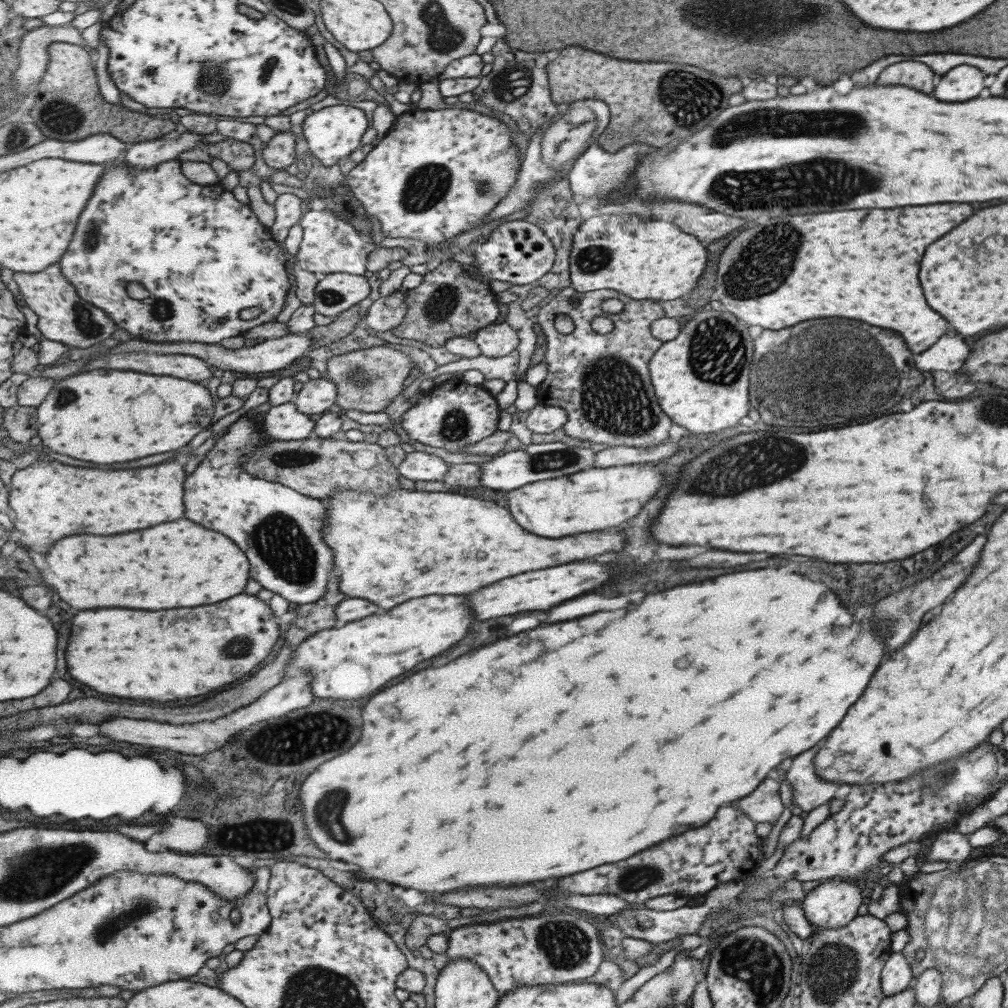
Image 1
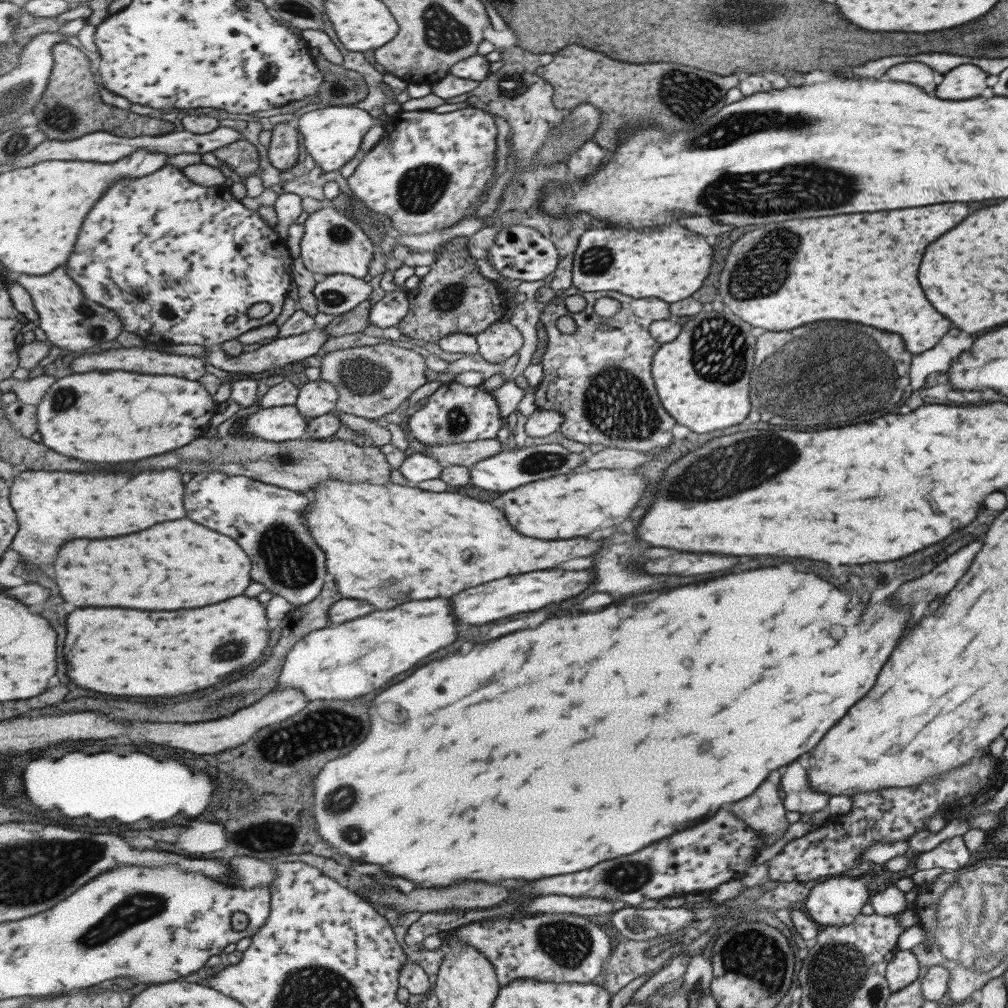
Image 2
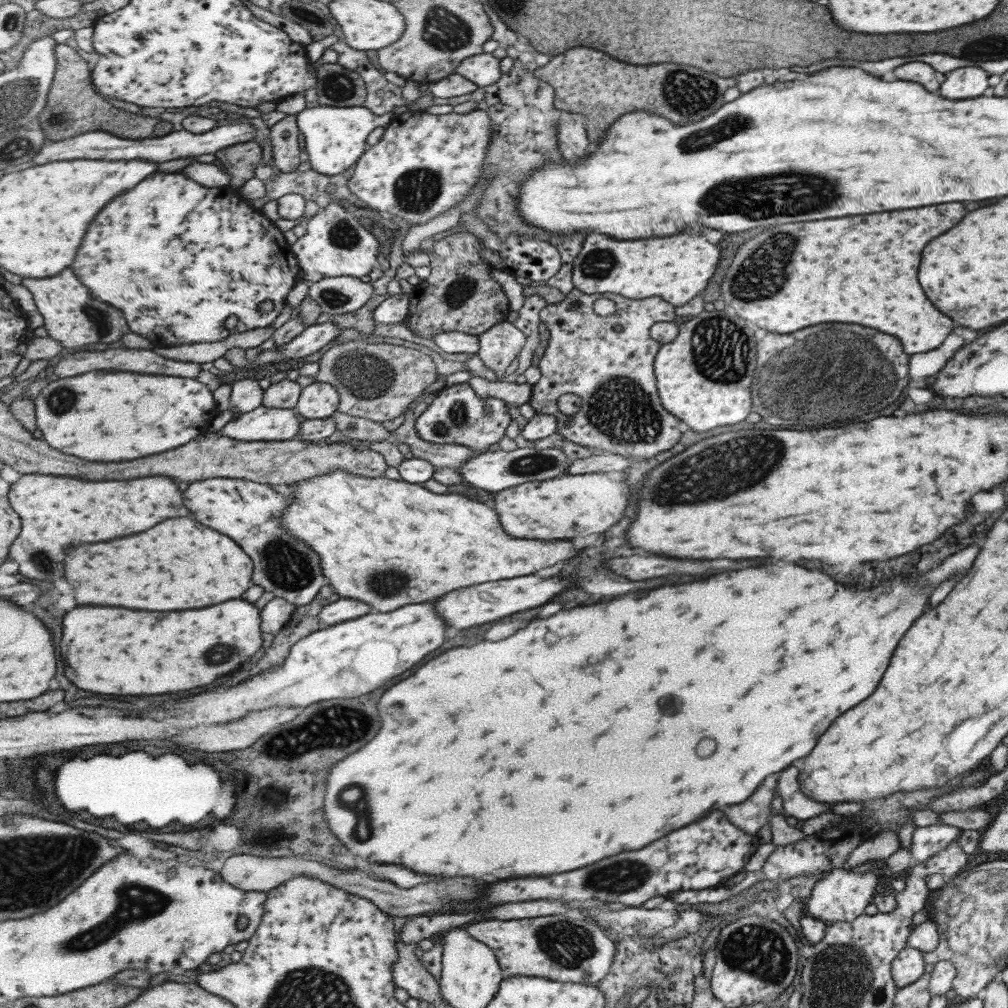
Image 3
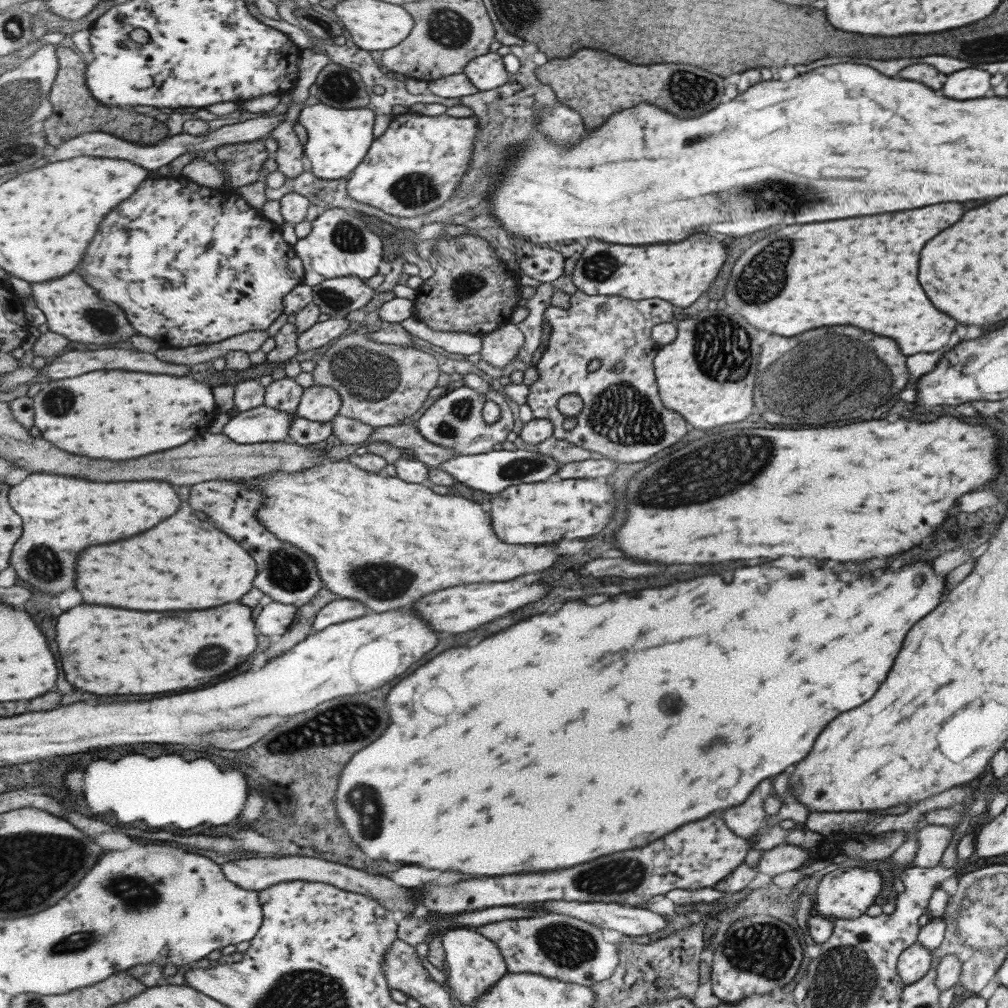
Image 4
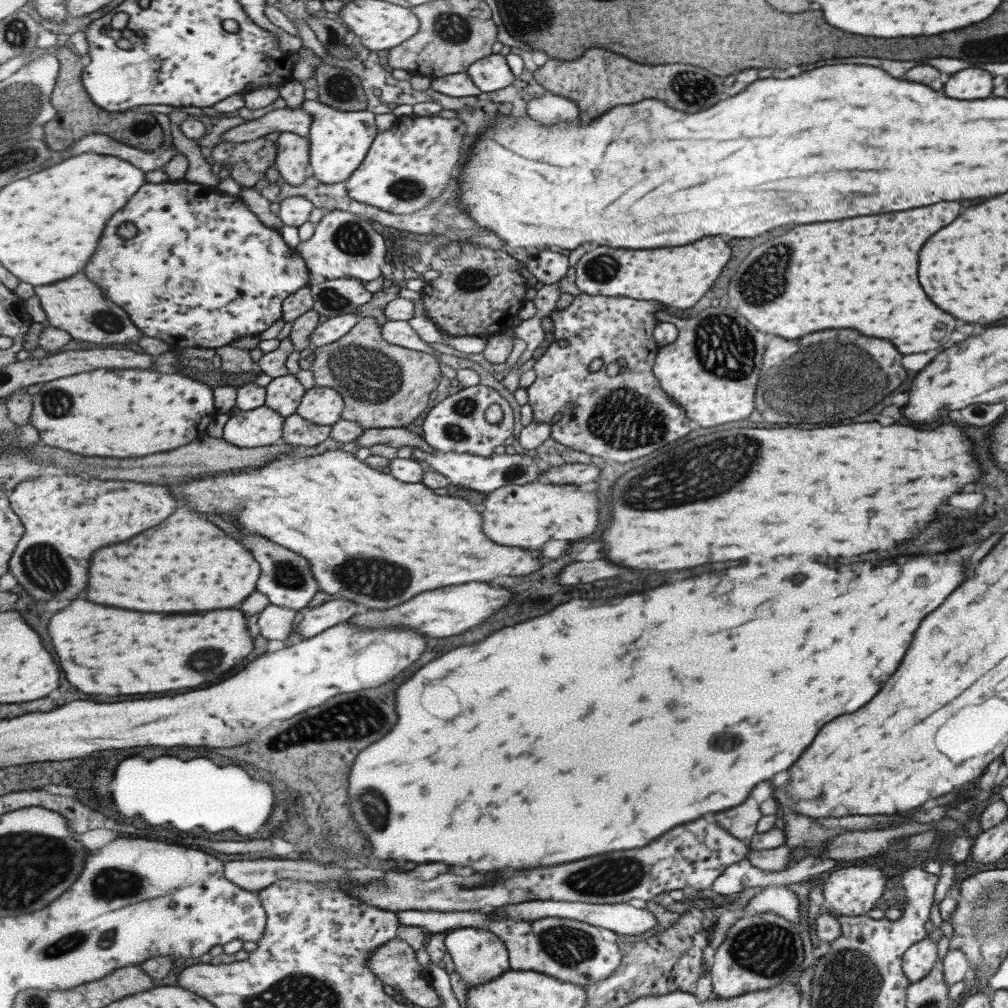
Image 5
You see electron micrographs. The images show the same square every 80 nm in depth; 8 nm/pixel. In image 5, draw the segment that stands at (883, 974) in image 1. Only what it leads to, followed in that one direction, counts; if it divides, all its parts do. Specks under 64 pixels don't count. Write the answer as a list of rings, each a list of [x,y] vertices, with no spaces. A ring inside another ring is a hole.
[[[925,938],[910,948],[902,956],[902,973],[906,979],[913,983],[921,980],[937,960],[937,944]]]

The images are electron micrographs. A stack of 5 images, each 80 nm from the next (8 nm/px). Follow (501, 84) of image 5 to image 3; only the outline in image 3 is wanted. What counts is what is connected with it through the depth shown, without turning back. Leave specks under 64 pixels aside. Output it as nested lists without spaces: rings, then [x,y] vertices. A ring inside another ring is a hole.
[[[481,53],[463,60],[457,72],[479,87],[491,86],[502,77],[499,59],[491,53]]]

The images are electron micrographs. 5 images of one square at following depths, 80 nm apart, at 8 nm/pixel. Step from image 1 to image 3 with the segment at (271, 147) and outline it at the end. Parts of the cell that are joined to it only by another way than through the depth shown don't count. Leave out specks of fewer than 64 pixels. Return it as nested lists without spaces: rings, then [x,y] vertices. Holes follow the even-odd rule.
[[[298,115],[286,117],[272,126],[273,166],[283,172],[293,172],[299,168],[303,153],[299,139],[302,132],[298,126]]]

